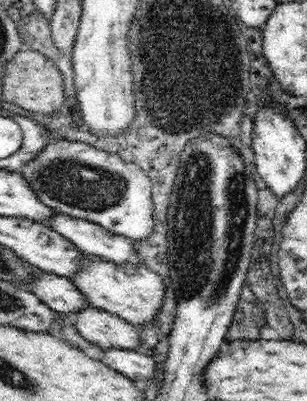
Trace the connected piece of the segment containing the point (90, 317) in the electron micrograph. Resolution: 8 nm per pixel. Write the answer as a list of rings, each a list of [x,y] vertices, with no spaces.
[[[84,306],[77,313],[75,327],[84,339],[98,344],[103,350],[139,349],[139,329],[120,316],[96,306]]]

